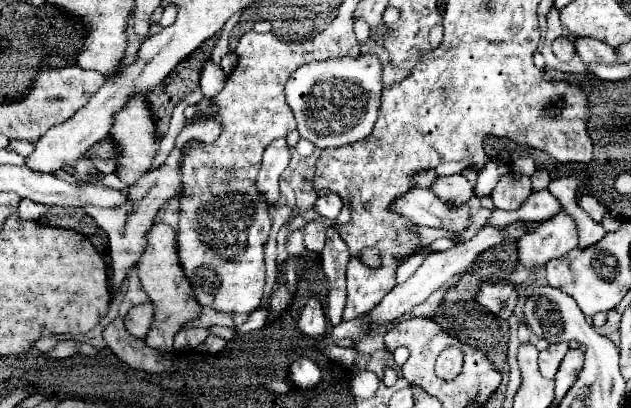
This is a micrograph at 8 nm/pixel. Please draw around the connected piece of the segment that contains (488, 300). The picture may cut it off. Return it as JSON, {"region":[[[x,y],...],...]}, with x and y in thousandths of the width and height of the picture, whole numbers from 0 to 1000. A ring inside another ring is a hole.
{"region":[[[765,696],[756,716],[756,740],[772,750],[784,775],[807,779],[819,745],[819,711],[807,696]]]}

